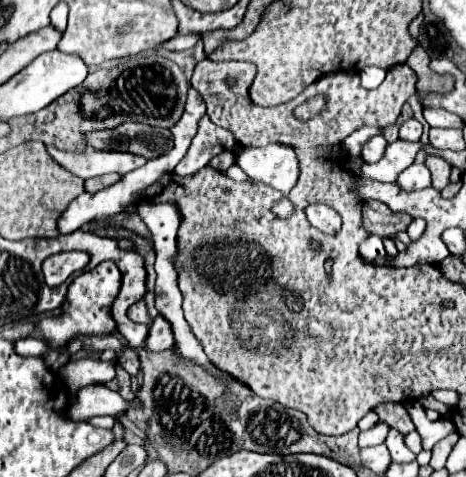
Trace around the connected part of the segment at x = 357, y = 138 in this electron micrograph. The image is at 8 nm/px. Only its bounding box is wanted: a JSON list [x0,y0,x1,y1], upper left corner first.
[343,126,381,158]

